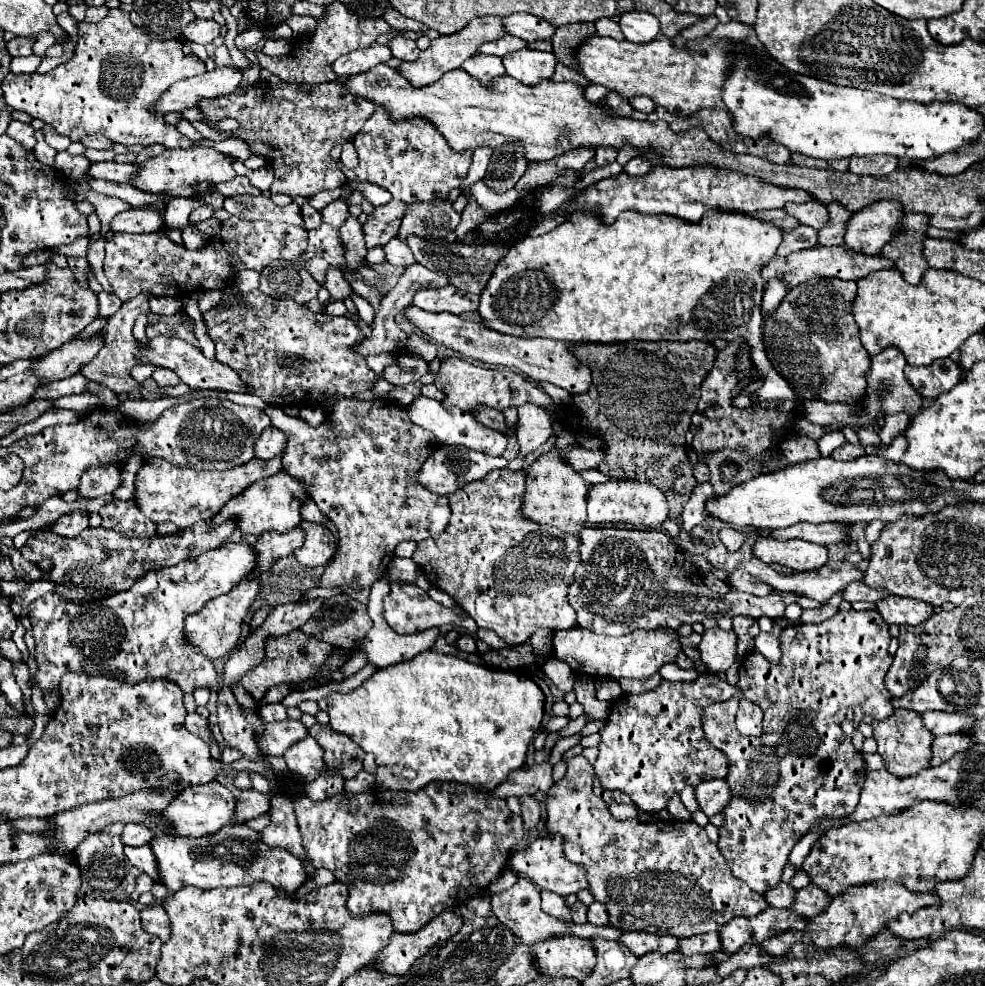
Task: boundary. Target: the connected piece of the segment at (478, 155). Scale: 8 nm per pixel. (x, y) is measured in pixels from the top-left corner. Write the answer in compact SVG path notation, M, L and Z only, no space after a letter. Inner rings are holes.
M478 146L474 150L474 158L472 158L472 166L468 170L468 178L466 182L460 186L460 188L468 188L472 186L476 180L482 180L486 170L488 170L488 164L490 164L490 158L492 158L492 150L488 146Z

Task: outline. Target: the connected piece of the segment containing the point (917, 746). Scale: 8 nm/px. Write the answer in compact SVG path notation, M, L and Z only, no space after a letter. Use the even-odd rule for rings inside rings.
M898 708L888 718L874 720L872 728L874 728L874 740L878 742L878 754L884 758L884 768L890 774L898 778L906 778L910 774L918 774L930 768L934 734L924 726L922 716L918 712Z

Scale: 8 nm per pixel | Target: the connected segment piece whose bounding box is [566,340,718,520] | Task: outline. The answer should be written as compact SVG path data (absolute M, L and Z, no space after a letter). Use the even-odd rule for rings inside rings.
M688 340L688 342L618 342L618 344L586 344L570 348L576 358L590 366L592 386L584 396L572 396L572 408L566 412L570 426L580 426L576 430L598 436L604 442L606 462L598 466L602 474L610 478L638 478L640 482L656 484L664 490L670 502L670 518L680 520L682 508L688 502L692 488L696 484L692 466L686 456L684 434L690 426L690 416L700 400L700 384L708 376L716 362L718 350L710 342Z

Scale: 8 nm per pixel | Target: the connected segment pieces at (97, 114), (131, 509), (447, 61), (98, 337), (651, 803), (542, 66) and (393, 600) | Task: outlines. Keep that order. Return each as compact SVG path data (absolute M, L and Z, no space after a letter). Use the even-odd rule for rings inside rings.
M110 10L104 20L98 24L78 24L78 46L74 52L74 58L66 64L60 64L58 68L50 70L48 74L8 74L2 82L4 100L14 110L28 112L32 118L40 118L56 128L58 134L68 136L72 142L80 142L84 136L90 134L102 134L110 138L112 142L120 142L126 146L132 144L162 144L164 148L190 148L192 140L188 140L184 134L176 130L176 126L170 126L164 120L164 114L152 110L152 106L158 102L158 98L174 84L192 76L198 76L206 72L206 64L194 56L182 52L180 40L154 40L142 30L138 30L130 22L130 14L126 10Z
M114 500L104 508L100 508L100 516L102 516L102 528L114 530L124 538L156 535L156 524L142 514L142 510L136 506L134 500L128 502Z
M482 16L482 18L474 18L468 22L468 26L464 26L458 34L452 36L440 36L438 40L432 40L430 48L426 48L420 58L416 62L404 62L398 72L412 84L412 86L428 86L432 82L438 82L438 78L442 78L446 72L456 70L462 66L462 62L470 56L474 56L478 52L478 48L486 42L498 40L502 36L506 36L508 32L504 30L504 22L500 16Z
M102 332L92 334L90 338L76 338L52 350L46 358L40 358L32 372L48 378L48 380L62 380L76 374L86 362L92 362L104 346Z
M712 672L700 674L692 682L662 682L654 690L642 692L638 696L624 694L616 702L612 702L610 716L606 726L600 730L600 744L598 744L598 760L594 762L594 774L600 780L602 788L606 790L620 790L632 798L632 802L644 812L660 812L666 808L670 794L678 792L682 786L692 784L696 786L702 780L710 778L726 778L728 774L728 758L718 748L710 746L702 734L700 712L716 702L724 700L724 688L736 688L728 682L720 680Z
M518 50L504 58L506 74L528 86L536 86L542 80L550 80L556 64L558 60L552 52L536 52L536 50Z
M402 582L390 584L390 594L384 598L384 618L398 634L414 634L414 632L434 628L434 626L444 626L444 624L462 626L470 634L474 634L478 630L476 622L462 608L444 608L438 602L434 602L416 584L402 584Z

